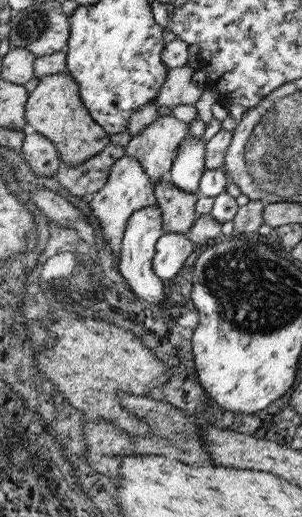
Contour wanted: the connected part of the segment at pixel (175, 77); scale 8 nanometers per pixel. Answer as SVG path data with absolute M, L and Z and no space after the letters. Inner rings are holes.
M186 64L168 69L158 95L154 99L157 108L170 107L172 109L175 105L194 105L203 92L203 89L190 82L190 76L194 71L196 69L188 68Z

